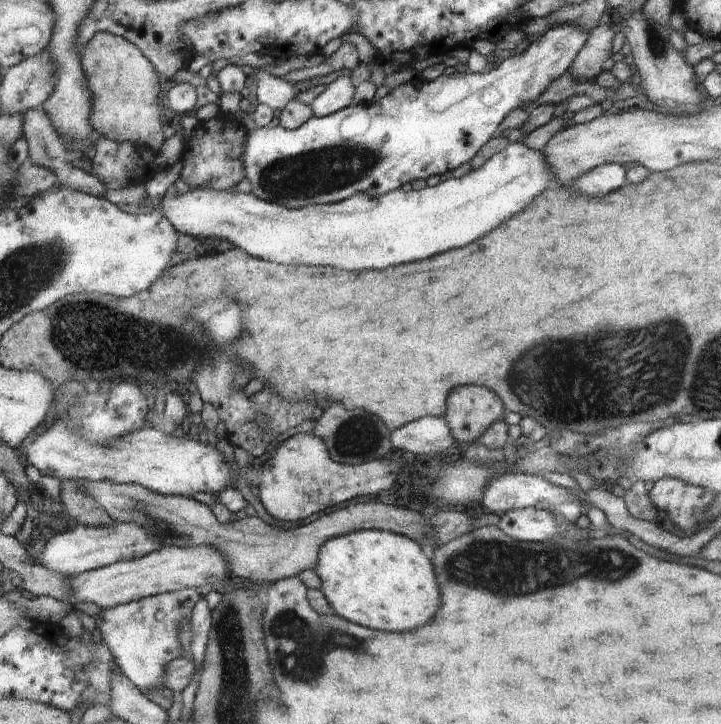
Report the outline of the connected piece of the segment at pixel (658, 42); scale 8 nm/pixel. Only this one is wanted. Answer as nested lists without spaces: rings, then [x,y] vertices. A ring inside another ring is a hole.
[[[638,10],[627,20],[622,20],[626,26],[626,42],[630,44],[634,64],[640,75],[640,87],[648,100],[656,106],[654,111],[666,115],[697,115],[702,110],[702,92],[698,90],[694,68],[682,58],[682,54],[670,44],[668,30],[664,30],[664,38],[660,38],[658,23],[650,23]]]

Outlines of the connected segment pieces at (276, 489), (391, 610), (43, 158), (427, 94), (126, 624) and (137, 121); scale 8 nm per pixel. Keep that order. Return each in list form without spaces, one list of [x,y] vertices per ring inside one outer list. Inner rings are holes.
[[[311,432],[296,433],[285,441],[282,440],[272,457],[264,462],[261,470],[262,481],[254,488],[256,497],[260,498],[267,512],[276,520],[298,522],[330,506],[338,506],[346,500],[358,496],[376,496],[388,490],[398,481],[404,466],[385,459],[362,465],[337,463],[332,460],[325,440]]]
[[[362,529],[354,531],[345,535],[335,536],[327,540],[319,550],[316,574],[320,577],[320,590],[324,593],[326,600],[329,601],[333,612],[339,617],[345,617],[351,623],[362,624],[362,626],[370,626],[371,629],[378,629],[386,632],[406,632],[406,630],[414,630],[418,628],[418,624],[426,624],[434,612],[440,606],[440,590],[438,590],[438,583],[434,574],[433,562],[428,560],[426,553],[422,550],[421,545],[417,541],[410,540],[410,537],[399,535],[390,531],[383,531],[378,529]]]
[[[30,109],[23,114],[24,132],[23,136],[29,146],[28,162],[34,165],[40,165],[55,173],[58,185],[69,188],[73,191],[82,191],[87,195],[102,197],[106,186],[96,176],[89,174],[82,169],[78,169],[72,164],[73,156],[68,151],[67,146],[59,137],[57,130],[53,127],[48,114],[42,109]]]
[[[556,25],[535,38],[522,53],[504,59],[485,73],[444,73],[431,81],[418,76],[392,89],[374,104],[352,104],[325,117],[308,114],[293,130],[279,125],[276,128],[260,126],[255,131],[248,131],[243,163],[245,177],[252,184],[250,194],[263,201],[299,209],[340,203],[358,193],[377,197],[400,189],[406,182],[426,180],[435,174],[444,174],[446,170],[454,170],[476,156],[512,110],[536,102],[550,82],[570,70],[573,60],[589,40],[589,32],[579,26]]]
[[[182,589],[170,591],[109,609],[101,609],[96,618],[96,634],[113,653],[115,664],[134,686],[142,692],[150,687],[162,685],[166,665],[183,654],[179,641],[179,630],[188,622],[196,602],[200,600],[199,590]]]
[[[110,32],[94,34],[91,42],[80,52],[87,87],[93,99],[89,116],[96,136],[102,135],[118,142],[131,141],[143,144],[154,154],[161,151],[162,124],[158,108],[158,74],[152,62],[137,45]]]

